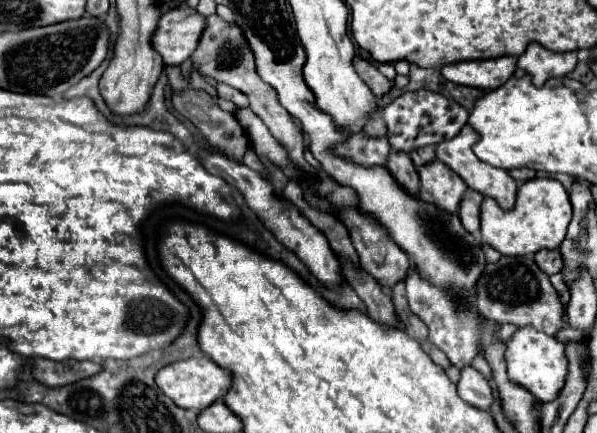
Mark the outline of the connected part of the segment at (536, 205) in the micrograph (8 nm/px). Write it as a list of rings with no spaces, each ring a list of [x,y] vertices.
[[[536,178],[518,190],[516,206],[502,210],[496,200],[486,198],[482,204],[482,242],[496,248],[500,254],[522,256],[536,254],[542,248],[554,250],[562,244],[572,220],[572,204],[564,186],[554,178]]]

